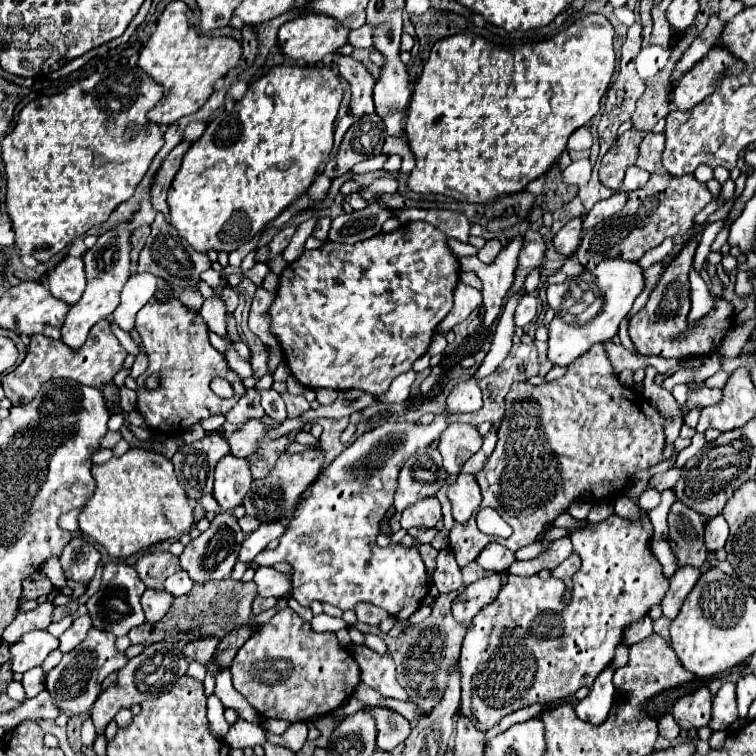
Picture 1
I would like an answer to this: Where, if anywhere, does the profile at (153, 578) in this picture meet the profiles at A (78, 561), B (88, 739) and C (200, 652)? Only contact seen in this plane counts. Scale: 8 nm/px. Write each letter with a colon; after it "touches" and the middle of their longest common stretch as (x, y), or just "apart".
A: apart
B: apart
C: apart

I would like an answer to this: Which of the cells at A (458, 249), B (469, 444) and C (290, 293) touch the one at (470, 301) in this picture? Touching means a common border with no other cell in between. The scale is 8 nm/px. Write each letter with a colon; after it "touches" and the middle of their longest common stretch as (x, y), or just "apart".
A: apart
B: apart
C: touches (451, 306)

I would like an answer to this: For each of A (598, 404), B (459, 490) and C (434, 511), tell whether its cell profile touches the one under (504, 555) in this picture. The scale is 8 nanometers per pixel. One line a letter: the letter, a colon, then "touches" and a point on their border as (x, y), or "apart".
A: touches (506, 547)
B: apart
C: apart

